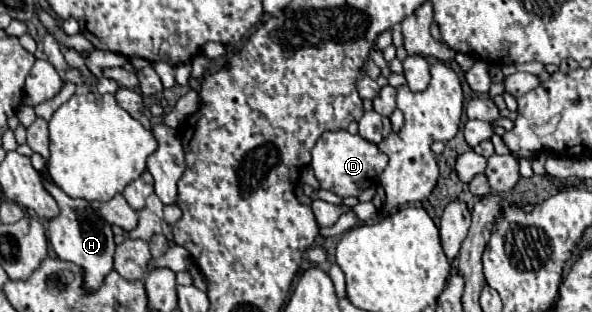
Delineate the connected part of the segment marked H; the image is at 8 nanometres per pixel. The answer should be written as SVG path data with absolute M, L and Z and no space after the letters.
M45 181L47 191L55 197L59 203L61 215L49 221L49 243L59 259L71 261L83 269L83 289L85 293L99 291L103 279L113 271L113 255L115 255L115 243L113 233L109 229L109 223L103 221L85 199L73 199L67 193L63 193L59 187Z

